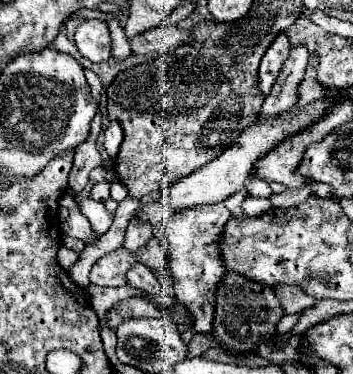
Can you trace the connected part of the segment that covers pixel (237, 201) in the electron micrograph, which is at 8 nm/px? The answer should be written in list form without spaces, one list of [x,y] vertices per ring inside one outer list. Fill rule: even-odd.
[[[235,192],[233,196],[229,196],[225,200],[225,206],[229,208],[229,212],[235,216],[235,218],[243,218],[243,212],[241,212],[241,202],[245,200],[245,192]]]

